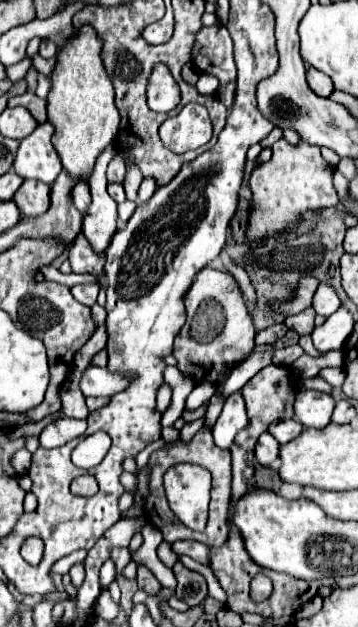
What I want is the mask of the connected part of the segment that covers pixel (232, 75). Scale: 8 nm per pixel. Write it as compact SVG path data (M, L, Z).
M221 22L197 32L193 44L193 64L201 72L215 76L221 86L237 80L233 42Z

